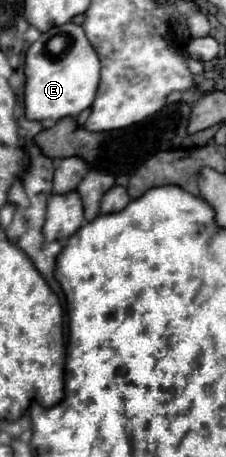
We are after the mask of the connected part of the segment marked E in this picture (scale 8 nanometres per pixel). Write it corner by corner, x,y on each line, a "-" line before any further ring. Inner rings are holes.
64,24
52,28
50,32
42,34
26,52
24,60
24,74
26,74
26,90
24,90
24,108
28,120
60,120
60,118
76,118
82,110
90,108
92,98
96,96
96,86
100,82
100,60
90,46
82,26
78,24
-
54,34
64,34
70,38
68,50
60,56
50,56
46,52
46,42

